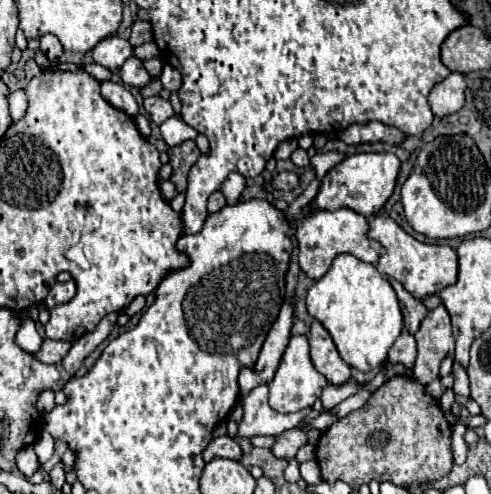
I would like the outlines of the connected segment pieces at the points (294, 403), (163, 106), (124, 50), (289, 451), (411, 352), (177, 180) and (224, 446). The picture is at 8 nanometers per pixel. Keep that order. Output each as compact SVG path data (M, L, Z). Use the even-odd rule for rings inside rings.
M291 336L289 346L277 368L277 374L269 384L269 406L277 412L299 412L299 410L311 408L313 402L321 396L325 386L329 386L329 382L325 380L325 376L317 372L317 368L311 362L307 336Z
M151 96L151 98L145 98L143 100L143 108L145 112L149 114L149 118L155 122L155 124L161 124L165 122L167 118L173 116L173 108L167 100L163 100L161 96Z
M109 36L105 40L101 40L95 48L93 48L93 60L109 70L119 70L121 64L133 56L133 48L127 40L119 38L119 36Z
M293 428L293 430L287 430L287 432L283 432L281 436L277 436L277 442L275 442L275 446L271 448L271 452L273 452L277 458L293 460L295 454L297 454L297 450L299 450L301 446L305 446L305 444L309 444L307 434L305 434L303 430L299 430L299 428Z
M403 330L401 336L397 338L397 342L391 346L391 352L389 352L389 360L391 362L399 362L403 364L407 370L411 370L413 362L415 362L415 356L417 356L417 344L415 344L415 338Z
M187 140L179 146L169 148L169 164L173 166L173 174L171 174L171 182L175 184L177 192L185 192L187 188L187 174L189 168L197 162L197 158L201 156L197 144L193 140Z
M219 436L219 438L213 438L213 440L209 442L209 446L207 446L205 452L203 452L203 458L205 458L205 456L209 456L209 458L221 456L221 458L231 458L231 460L241 460L243 450L241 450L241 446L239 446L233 438L229 438L229 436Z

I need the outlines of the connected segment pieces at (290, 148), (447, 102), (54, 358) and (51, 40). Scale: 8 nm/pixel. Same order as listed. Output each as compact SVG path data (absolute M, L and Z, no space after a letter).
M293 138L290 141L281 142L274 153L276 160L289 159L293 151L298 147L297 139Z
M453 72L441 84L435 84L429 94L429 108L437 118L457 112L463 106L463 102L465 102L465 76L459 72Z
M45 338L41 350L35 352L33 356L35 356L39 362L43 362L43 364L57 364L57 362L61 362L61 360L67 356L69 348L71 348L69 342L63 342L63 340L55 342L55 340Z
M45 34L41 38L41 52L51 58L51 60L59 60L61 54L63 54L63 48L61 48L61 42L57 40L57 36L53 34Z

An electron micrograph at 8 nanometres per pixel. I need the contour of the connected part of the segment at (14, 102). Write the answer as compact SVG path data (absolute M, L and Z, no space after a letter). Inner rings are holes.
M15 90L9 94L9 112L11 112L11 118L17 122L25 116L27 112L27 96L23 90Z

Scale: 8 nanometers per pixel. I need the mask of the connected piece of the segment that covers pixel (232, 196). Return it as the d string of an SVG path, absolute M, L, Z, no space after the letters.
M243 178L231 182L229 188L225 190L225 192L227 192L227 198L229 198L227 202L229 202L229 204L237 204L237 202L239 202L239 196L241 196L241 192L243 192L243 188L245 188L245 180L243 180Z

